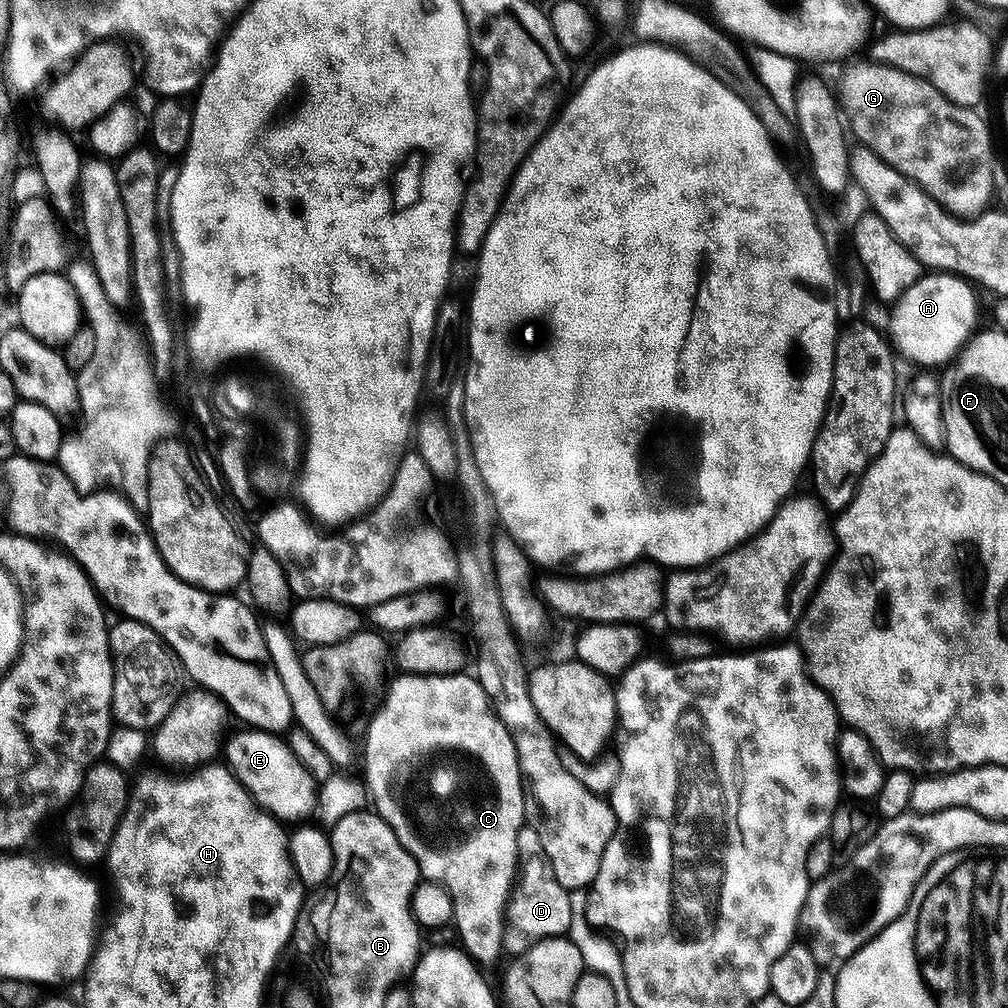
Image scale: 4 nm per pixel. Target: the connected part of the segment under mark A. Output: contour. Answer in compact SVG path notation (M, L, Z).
M936 272L935 274L921 275L920 279L912 283L911 286L907 288L907 290L901 294L899 300L895 301L895 303L891 305L892 336L890 332L890 340L891 340L891 343L894 345L895 351L899 353L899 355L901 352L901 354L904 355L906 359L913 360L913 362L908 361L908 362L911 362L913 365L916 365L916 364L940 364L939 366L947 365L949 361L951 361L953 357L955 357L956 353L959 352L960 349L963 348L964 345L968 343L970 337L973 335L974 329L977 327L977 325L975 326L976 324L976 296L974 293L972 293L972 288L973 288L973 285L969 283L969 281L955 274L949 274L947 272Z

